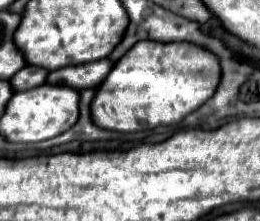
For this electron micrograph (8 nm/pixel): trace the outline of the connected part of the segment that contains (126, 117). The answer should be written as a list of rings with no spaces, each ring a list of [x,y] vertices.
[[[138,41],[108,73],[96,89],[90,111],[92,121],[100,129],[136,133],[160,125],[176,125],[188,113],[198,109],[210,93],[214,93],[220,79],[220,65],[216,55],[192,43],[156,43]]]

